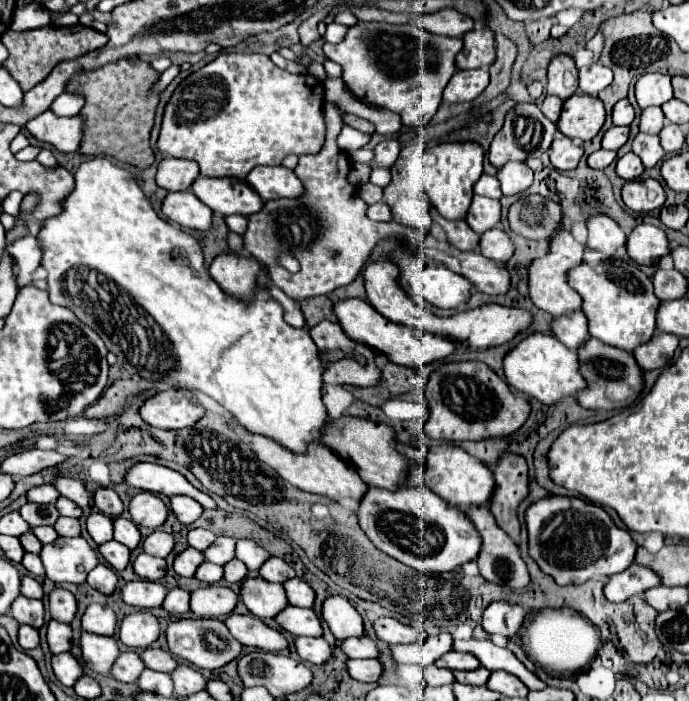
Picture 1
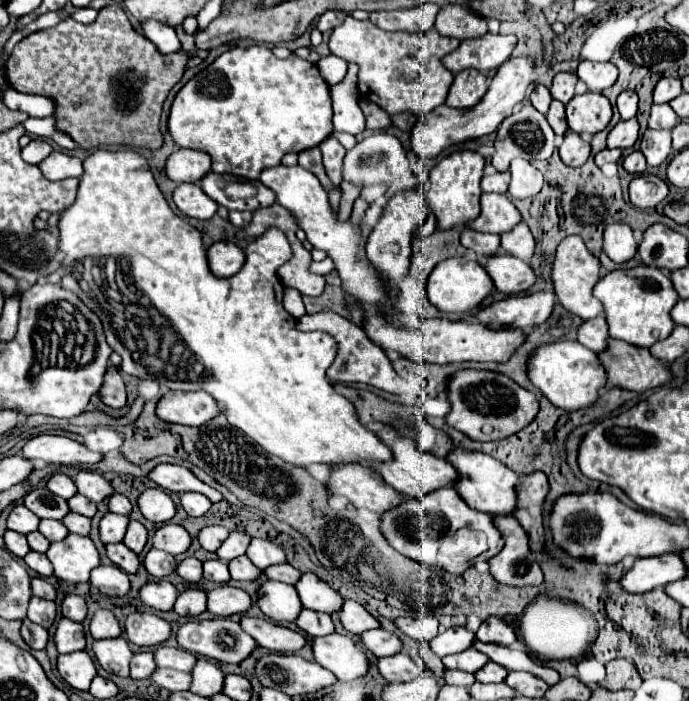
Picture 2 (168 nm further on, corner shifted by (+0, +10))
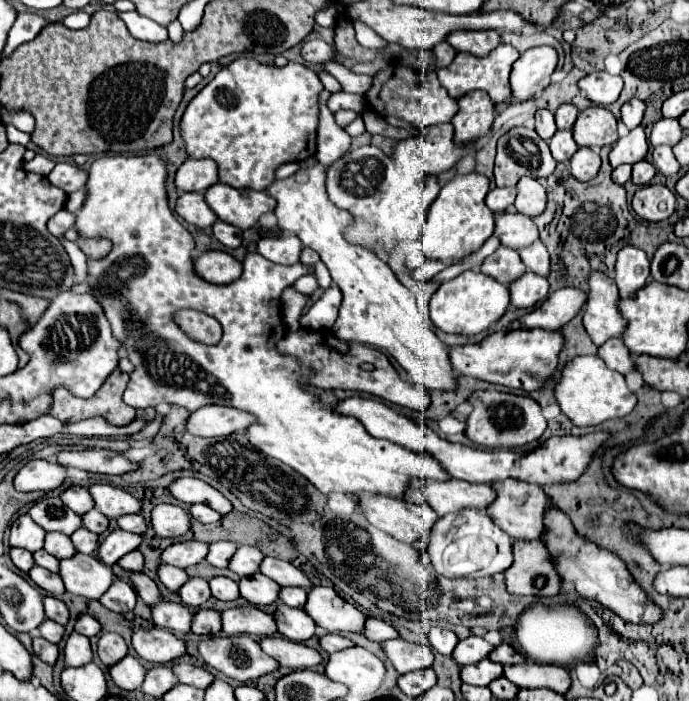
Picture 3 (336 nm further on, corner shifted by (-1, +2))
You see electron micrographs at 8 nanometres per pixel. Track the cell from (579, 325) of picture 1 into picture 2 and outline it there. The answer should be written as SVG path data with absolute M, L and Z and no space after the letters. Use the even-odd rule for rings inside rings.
M602 315L588 319L578 327L578 343L582 343L594 353L606 349L606 339L608 339L608 329L606 329L606 319Z

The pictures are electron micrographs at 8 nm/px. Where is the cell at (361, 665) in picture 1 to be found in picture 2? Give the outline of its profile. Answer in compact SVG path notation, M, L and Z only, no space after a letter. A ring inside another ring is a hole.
M396 653L396 655L390 655L390 657L378 657L376 659L376 667L380 671L380 675L386 679L386 681L392 681L392 683L402 683L402 681L410 681L414 679L416 675L422 673L424 667L416 665L408 655L404 653Z

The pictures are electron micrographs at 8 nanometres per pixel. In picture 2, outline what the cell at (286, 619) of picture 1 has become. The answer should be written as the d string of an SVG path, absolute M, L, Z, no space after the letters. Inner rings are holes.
M302 607L302 611L298 613L296 617L296 625L308 633L310 637L320 637L320 635L330 635L334 633L334 623L330 619L328 613L316 613L316 611L310 611L306 607Z

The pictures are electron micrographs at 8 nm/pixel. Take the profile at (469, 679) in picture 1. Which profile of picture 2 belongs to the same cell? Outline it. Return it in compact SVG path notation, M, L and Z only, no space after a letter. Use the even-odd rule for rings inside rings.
M488 661L474 675L476 675L476 681L480 681L480 683L500 683L500 681L506 679L508 673L506 673L506 669L502 665L494 665L492 661Z

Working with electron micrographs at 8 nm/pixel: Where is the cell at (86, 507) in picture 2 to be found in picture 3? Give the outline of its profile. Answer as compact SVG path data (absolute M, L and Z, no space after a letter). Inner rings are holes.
M93 509L91 513L83 515L83 527L89 529L89 531L93 531L93 533L97 533L97 535L101 535L103 531L107 531L109 519L103 513L99 513L97 509Z

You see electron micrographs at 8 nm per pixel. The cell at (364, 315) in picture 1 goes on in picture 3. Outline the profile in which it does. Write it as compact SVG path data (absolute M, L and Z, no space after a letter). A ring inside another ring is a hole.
M517 329L507 333L491 333L481 343L463 345L451 349L451 363L455 371L467 377L477 377L495 385L503 385L509 389L521 391L537 391L541 389L549 377L557 371L559 353L565 341L559 331L547 329Z

